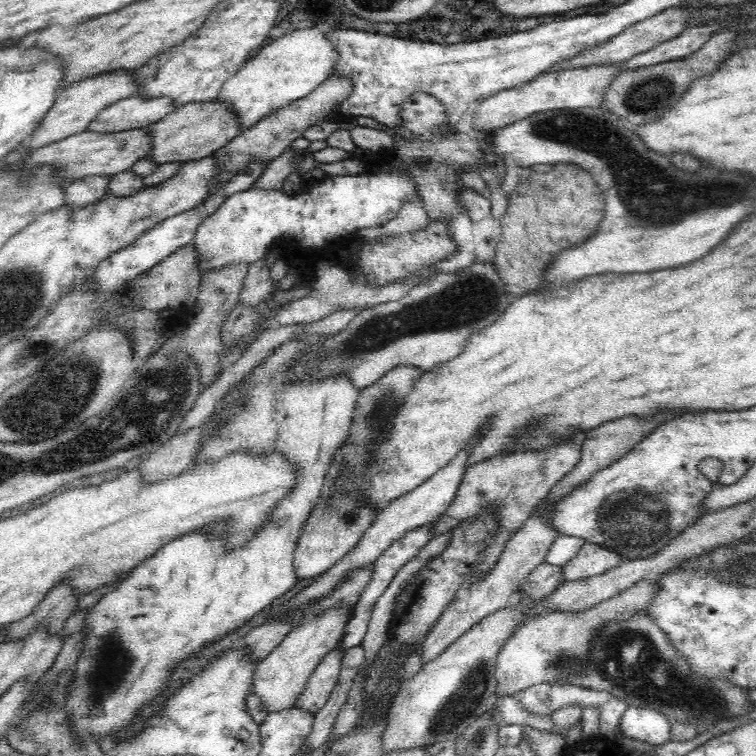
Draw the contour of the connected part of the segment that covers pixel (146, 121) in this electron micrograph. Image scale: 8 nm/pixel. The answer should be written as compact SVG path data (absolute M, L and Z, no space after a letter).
M134 94L131 97L114 102L114 104L110 104L110 106L106 106L106 108L104 108L100 114L97 114L94 120L90 122L87 130L100 133L117 133L132 129L146 129L148 126L162 120L162 118L172 110L176 110L176 108L171 108L171 104L169 104L167 98L146 99L140 97L140 94Z

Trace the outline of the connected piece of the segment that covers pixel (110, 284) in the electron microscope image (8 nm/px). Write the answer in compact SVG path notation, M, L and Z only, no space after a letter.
M254 160L252 164L248 164L248 168L240 170L240 174L232 176L230 182L226 182L224 186L220 187L218 192L214 192L210 198L206 198L204 204L200 204L192 210L186 210L186 212L178 213L170 218L166 218L143 232L132 244L121 248L118 252L111 254L106 260L100 262L92 277L96 279L96 287L100 291L116 291L122 290L125 287L128 280L136 278L138 274L142 274L144 270L150 270L153 266L156 266L162 262L162 260L168 258L175 250L182 248L182 246L188 246L193 241L196 229L198 225L210 214L213 213L220 205L222 205L230 196L238 194L238 192L244 192L251 188L251 184L261 177L264 172L265 166L263 162L257 162Z

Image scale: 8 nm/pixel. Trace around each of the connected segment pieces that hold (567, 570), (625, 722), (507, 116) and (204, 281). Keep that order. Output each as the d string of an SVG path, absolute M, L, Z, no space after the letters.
M598 544L583 545L562 568L563 581L577 581L591 576L598 576L607 570L616 568L621 563L618 554L599 547Z
M629 706L619 722L622 736L658 746L669 741L669 716L651 708Z
M606 64L539 74L530 82L497 92L492 98L488 97L484 102L480 101L474 116L474 130L480 132L480 130L502 128L537 112L562 108L601 108L604 90L620 73L620 64Z
M226 264L222 269L206 270L201 274L200 292L197 296L197 301L194 306L194 314L188 320L188 326L181 329L173 337L168 337L161 346L160 352L165 357L168 353L177 353L184 351L190 359L196 361L198 365L198 375L200 375L200 388L205 390L211 384L218 380L219 372L219 352L222 351L222 335L220 328L226 320L226 316L230 314L230 310L239 302L239 294L242 288L244 277L246 276L250 264Z

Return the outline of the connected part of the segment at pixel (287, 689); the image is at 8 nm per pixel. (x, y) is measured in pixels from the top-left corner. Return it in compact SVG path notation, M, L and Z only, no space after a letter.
M344 607L327 608L317 617L294 627L264 660L258 662L252 692L260 697L269 713L285 711L293 706L322 656L339 644L352 616L352 610Z

